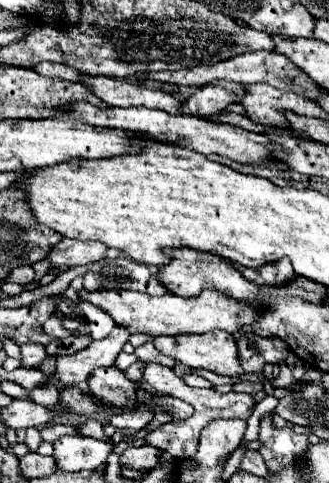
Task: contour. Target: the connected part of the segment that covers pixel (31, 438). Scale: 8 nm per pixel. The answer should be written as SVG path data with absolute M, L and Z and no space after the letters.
M28 427L26 429L26 445L30 447L30 451L36 451L40 445L42 437L40 437L40 429L38 427Z

